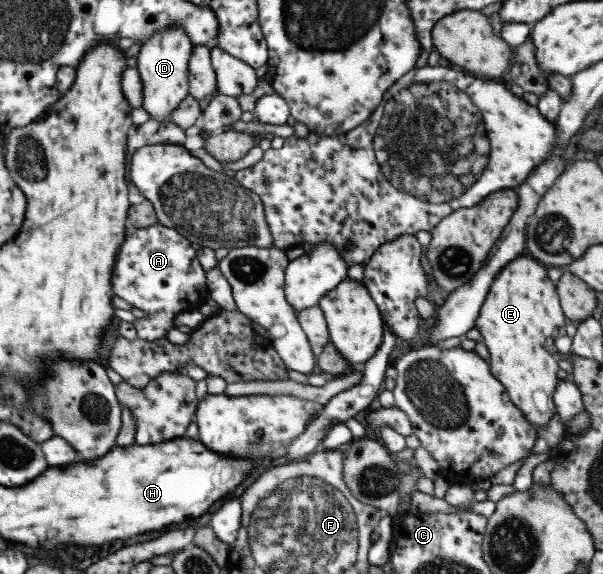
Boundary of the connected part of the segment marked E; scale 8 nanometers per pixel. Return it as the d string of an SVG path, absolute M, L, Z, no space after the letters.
M517 255L517 258L509 260L489 285L489 292L474 322L474 328L483 337L483 344L489 352L489 360L486 361L489 372L503 385L509 402L526 416L526 421L535 430L545 425L551 415L556 413L552 396L558 381L555 377L557 361L541 346L541 340L545 340L543 324L565 324L555 285L547 277L547 271L545 266L526 255Z

